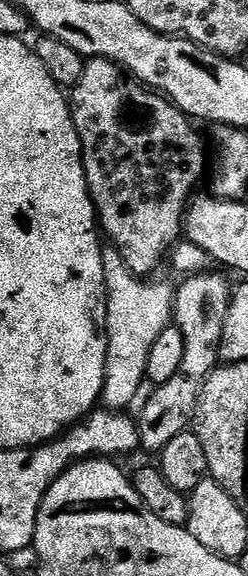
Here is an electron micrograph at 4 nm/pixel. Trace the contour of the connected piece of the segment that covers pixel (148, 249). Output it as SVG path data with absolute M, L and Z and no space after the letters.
M90 59L89 62L87 62L84 73L80 77L80 81L76 81L76 85L69 92L68 102L70 105L70 112L72 113L72 121L76 125L76 133L80 137L80 145L82 146L82 164L84 165L84 173L86 174L86 184L88 185L90 200L92 200L94 203L94 213L98 217L98 226L100 228L101 234L105 236L105 238L106 235L108 238L110 238L110 240L108 240L109 246L117 249L117 251L120 253L120 257L124 261L124 265L128 265L128 269L133 273L133 275L137 275L139 277L153 276L153 271L156 270L157 267L165 261L165 259L167 262L168 256L171 254L171 252L173 252L174 248L178 246L180 240L183 238L186 209L192 196L195 194L194 186L197 185L198 178L200 178L201 175L203 178L204 175L204 159L202 163L202 155L200 152L198 152L198 139L196 136L194 136L193 129L190 128L190 126L192 126L191 120L185 115L185 113L182 112L182 110L177 107L177 105L175 105L175 103L171 103L170 100L166 98L166 96L158 94L157 91L147 87L145 83L138 82L137 79L131 77L129 74L127 74L127 72L123 71L117 63L112 62L110 59Z

